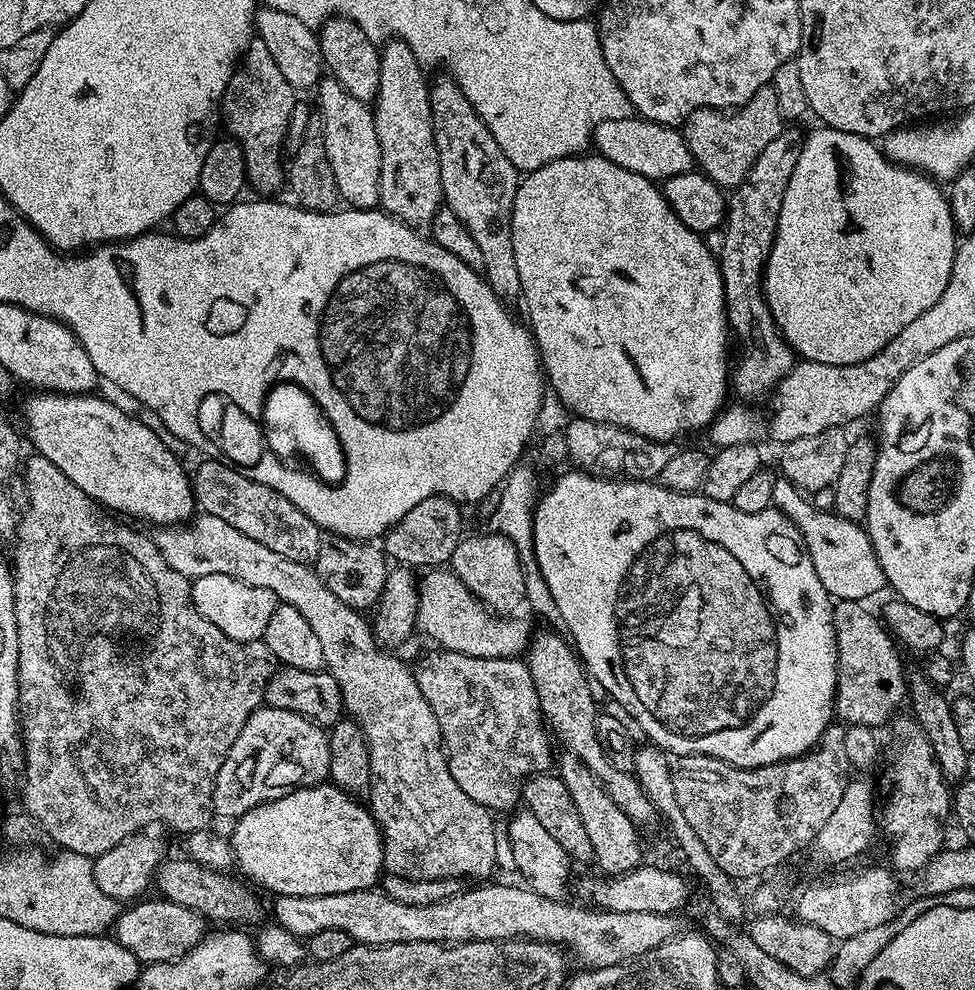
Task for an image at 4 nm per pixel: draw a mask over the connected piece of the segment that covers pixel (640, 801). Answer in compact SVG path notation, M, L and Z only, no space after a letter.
M533 635L526 649L526 663L530 678L534 678L534 690L538 690L540 711L544 713L558 740L560 735L563 747L586 762L586 766L600 779L610 798L614 798L614 802L622 806L622 810L626 810L626 814L636 825L645 826L652 819L657 819L657 810L635 775L628 770L623 772L620 768L612 768L608 761L608 756L600 745L600 736L596 733L596 704L592 701L593 685L590 677L573 645L561 636Z

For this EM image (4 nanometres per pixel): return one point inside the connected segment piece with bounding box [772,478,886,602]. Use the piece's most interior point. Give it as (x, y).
(845, 575)

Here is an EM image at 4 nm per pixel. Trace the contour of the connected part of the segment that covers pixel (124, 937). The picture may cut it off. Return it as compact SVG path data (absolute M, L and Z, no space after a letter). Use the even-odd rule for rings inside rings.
M163 898L148 899L141 899L125 907L116 917L114 925L114 939L122 946L126 946L126 950L130 950L130 954L134 954L134 958L139 960L141 965L176 960L189 952L199 940L204 939L206 920L203 916L186 906L178 906Z

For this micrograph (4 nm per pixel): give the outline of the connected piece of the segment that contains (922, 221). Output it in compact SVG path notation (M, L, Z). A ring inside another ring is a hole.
M816 126L809 136L807 133L803 137L798 166L794 166L794 174L790 174L790 182L782 198L776 237L768 255L768 265L764 268L764 296L768 300L768 308L774 322L780 328L780 335L792 347L797 357L806 360L823 364L853 364L878 354L882 346L890 342L890 338L897 336L905 326L910 326L910 322L914 322L918 314L926 314L926 310L930 310L930 306L934 306L934 302L942 298L942 290L946 290L946 282L952 273L958 233L945 189L931 176L888 159L877 145L875 148L872 144L875 143L867 136L850 134L827 126Z

